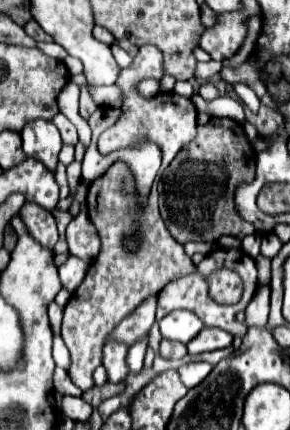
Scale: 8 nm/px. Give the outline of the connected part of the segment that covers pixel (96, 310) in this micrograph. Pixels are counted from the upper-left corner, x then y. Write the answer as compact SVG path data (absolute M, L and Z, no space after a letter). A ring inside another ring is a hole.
M113 164L105 176L89 186L87 208L89 218L101 236L101 252L93 260L83 284L71 294L61 328L63 342L73 360L69 374L81 390L89 390L95 384L93 372L101 366L101 348L113 326L131 314L147 296L159 294L171 280L195 272L195 264L185 254L183 246L169 234L161 215L155 214L159 213L158 185L152 185L147 204L140 210L135 198L135 184L125 164ZM135 232L143 246L139 252L127 254L123 250L123 236Z

